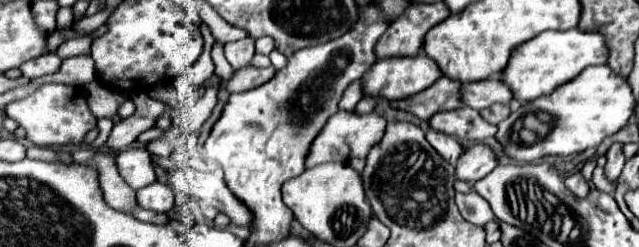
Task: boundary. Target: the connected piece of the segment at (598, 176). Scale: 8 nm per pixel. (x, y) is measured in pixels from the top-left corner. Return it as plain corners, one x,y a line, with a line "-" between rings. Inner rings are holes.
596,165
594,167
594,173
592,173
592,183
594,183
594,187
596,189
600,189
600,191
606,191
606,193
614,193
614,183
610,183
610,181
606,181
606,177
604,177
604,171
602,171
602,167
600,165

